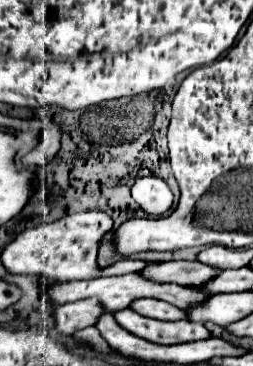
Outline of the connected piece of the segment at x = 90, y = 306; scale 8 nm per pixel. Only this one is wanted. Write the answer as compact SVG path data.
M82 299L74 303L66 303L54 309L54 325L62 335L72 335L82 327L90 327L96 323L102 307L96 299Z

